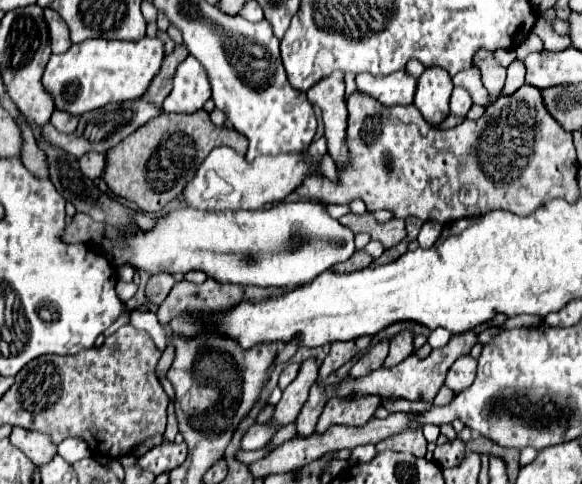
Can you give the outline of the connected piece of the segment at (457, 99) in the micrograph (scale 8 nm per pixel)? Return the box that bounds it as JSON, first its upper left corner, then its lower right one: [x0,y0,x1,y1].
[451,88,473,116]

